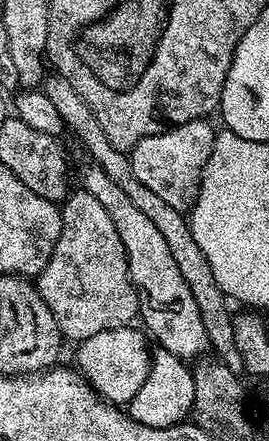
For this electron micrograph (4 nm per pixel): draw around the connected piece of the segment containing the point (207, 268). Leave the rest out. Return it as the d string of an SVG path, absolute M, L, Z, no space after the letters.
M56 72L50 73L44 79L43 91L52 101L53 107L56 107L59 116L62 117L64 127L69 132L71 130L85 145L85 150L93 157L90 159L95 165L103 172L107 172L107 176L111 176L111 180L115 180L115 184L119 184L119 188L123 188L127 200L131 200L131 204L135 204L135 208L139 208L139 212L146 214L150 218L151 224L155 224L156 230L163 235L163 241L171 251L171 257L175 259L179 273L183 276L183 280L187 280L187 288L191 288L191 296L195 296L199 317L203 319L203 329L207 331L209 350L215 355L217 361L222 362L227 368L231 368L231 372L240 375L242 369L246 369L247 363L243 360L243 356L235 344L235 328L233 327L235 314L234 311L229 311L230 299L226 298L225 293L219 288L219 284L215 280L215 272L211 272L211 264L207 264L203 250L199 248L199 244L195 244L195 236L191 236L188 217L182 211L171 208L171 204L167 204L156 192L151 192L151 188L147 188L147 184L143 184L143 180L139 180L139 176L135 176L129 163L128 153L115 148L115 144L111 144L111 140L107 140L107 132L103 132L103 124L99 124L99 120L95 120L95 112L91 112L87 100L83 100L83 96L79 96L79 92L75 92L75 88L71 88L71 80L67 80Z

